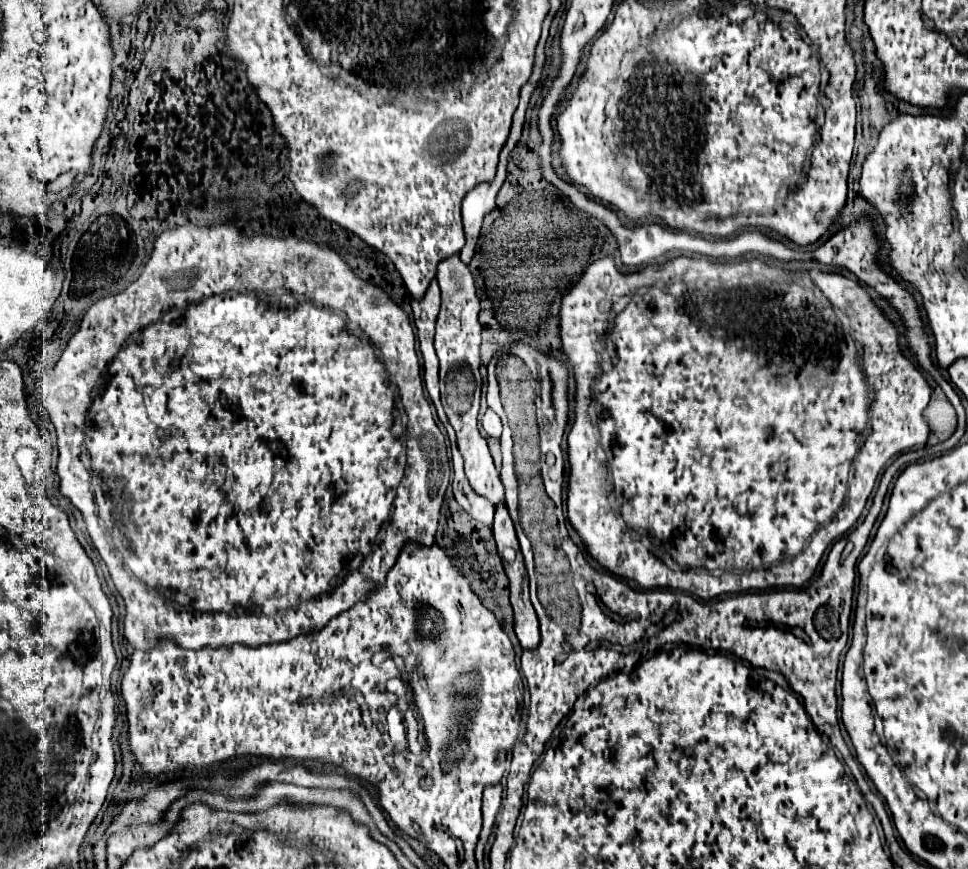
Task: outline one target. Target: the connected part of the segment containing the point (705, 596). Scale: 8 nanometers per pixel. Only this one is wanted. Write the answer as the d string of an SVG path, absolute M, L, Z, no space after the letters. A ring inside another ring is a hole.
M680 254L679 256L668 260L663 265L649 265L649 267L645 267L643 271L637 271L637 273L621 273L621 271L617 271L617 267L615 267L615 259L613 259L613 257L603 257L603 259L593 261L593 263L585 269L585 273L581 275L581 279L579 279L579 281L569 289L569 293L561 299L561 309L559 309L559 337L561 337L561 345L563 345L565 355L568 356L568 361L571 364L571 367L573 367L575 383L577 383L577 391L575 391L575 419L573 419L573 425L571 425L571 431L569 431L569 437L567 437L567 443L569 443L569 447L567 447L567 455L569 455L567 519L569 519L569 523L573 525L573 529L577 531L577 535L581 537L581 541L583 541L587 553L589 553L589 555L591 555L601 567L605 567L609 573L613 573L613 575L617 575L617 577L623 577L623 579L633 579L633 581L637 581L643 589L671 587L671 589L677 589L677 591L687 591L687 593L691 593L691 595L697 595L697 597L703 599L703 601L709 601L709 599L719 597L719 595L725 595L725 593L735 593L735 591L737 591L737 593L743 593L743 591L749 591L749 589L751 589L751 591L765 591L765 589L775 589L775 587L801 587L803 583L811 581L811 577L815 575L815 571L817 571L817 567L819 567L819 561L821 561L825 549L827 549L837 537L845 535L845 533L855 525L855 521L859 519L859 515L861 515L861 511L863 511L863 507L865 507L865 501L867 501L867 497L869 497L869 493L871 493L871 489L873 489L873 485L875 485L875 479L877 479L879 471L885 467L885 463L887 463L891 457L895 457L897 453L901 453L901 451L907 451L907 449L911 449L911 447L915 447L915 445L925 445L925 443L927 443L927 437L929 437L929 425L927 425L927 421L923 419L923 409L927 407L927 403L929 403L929 399L931 399L931 387L929 387L927 379L923 377L923 373L921 373L921 371L919 371L919 369L917 369L917 367L915 367L915 365L913 365L913 363L911 363L911 361L899 351L899 333L897 333L895 325L885 317L885 313L873 303L873 299L869 297L869 293L867 293L865 288L859 285L857 281L848 279L840 273L822 272L815 268L809 269L809 271L785 271L785 269L781 269L781 267L775 267L775 265L769 267L769 269L765 269L763 265L759 265L759 261L757 261L757 267L755 267L755 261L753 261L753 263L751 263L751 261L739 261L739 263L713 263L709 261L709 259L705 259L705 257L689 257ZM659 275L671 275L671 281L667 281L667 285L657 285ZM817 287L824 295L826 295L831 303L829 303L827 299L821 297L821 293L817 291ZM623 295L631 295L631 301L627 303L625 309L615 311L615 315L613 315L613 319L611 319L611 323L609 323L609 329L607 329L607 315L609 315L609 311L611 311L613 297L623 297ZM833 308L849 308L850 312L848 316L852 317L851 325L853 329L851 329L849 321L847 321L847 319L841 319L841 315L839 315L839 313ZM595 337L603 337L603 339L599 341L601 357L599 357L596 350ZM596 377L597 383L595 383L595 389L592 391L590 387L591 380ZM593 399L595 399L597 423L595 418L592 418L588 412ZM599 435L601 435L601 447L603 447L603 451L607 453L607 463L609 463L611 473L613 473L613 497L615 497L615 501L619 503L619 515L621 515L621 519L623 519L625 525L627 525L633 533L637 533L639 537L649 537L649 539L653 539L655 545L671 547L671 549L663 549L663 551L665 551L667 555L671 555L671 559L673 559L679 567L687 567L687 569L679 569L679 567L669 569L661 559L657 559L649 549L645 549L645 547L641 545L641 541L633 541L633 539L631 539L631 533L627 533L627 529L623 529L623 521L619 521L619 517L615 517L615 513L611 513L611 507L609 507L609 501L607 501L607 477L603 477L603 465L599 465L599 461L595 461L595 443L597 443L597 436ZM763 563L767 563L767 565L771 565L771 567L769 567L769 569L759 569ZM703 569L707 569L707 571L731 571L731 573L723 573L721 577L715 577L713 573L703 573Z

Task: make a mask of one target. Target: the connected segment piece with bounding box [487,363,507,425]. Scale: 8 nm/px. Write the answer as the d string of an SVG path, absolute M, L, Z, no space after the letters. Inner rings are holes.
M495 363L489 365L489 391L487 391L487 405L497 413L501 415L501 421L503 425L507 425L507 415L501 407L501 401L499 401L499 385L497 385L497 379L495 379Z

